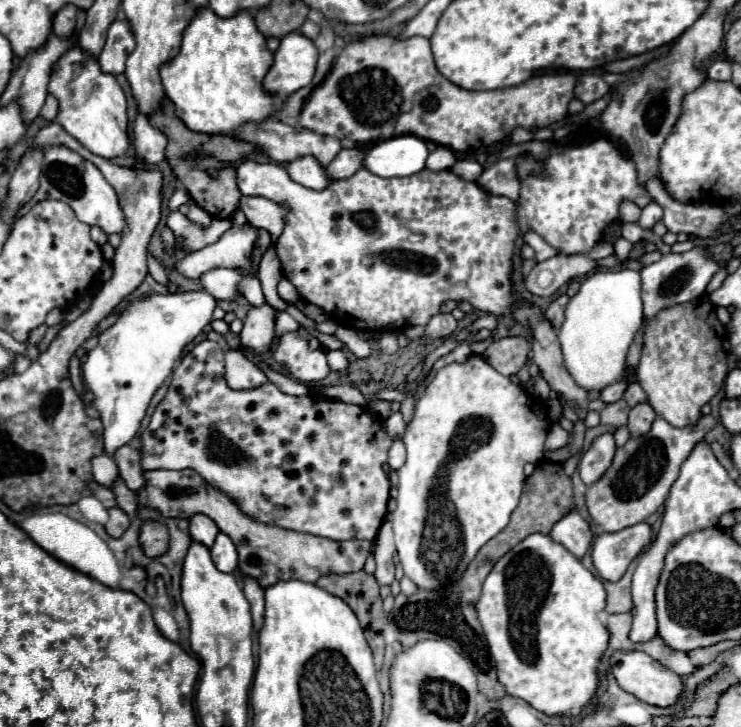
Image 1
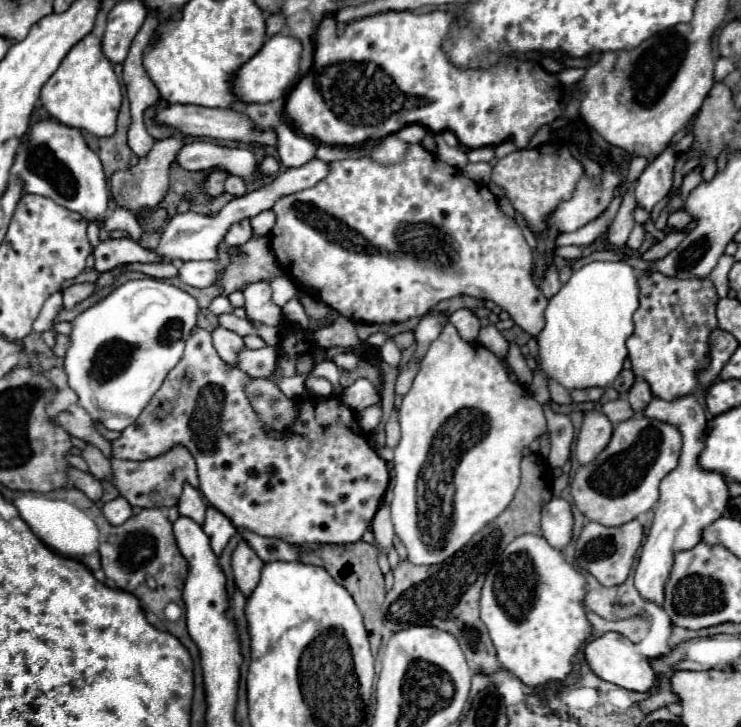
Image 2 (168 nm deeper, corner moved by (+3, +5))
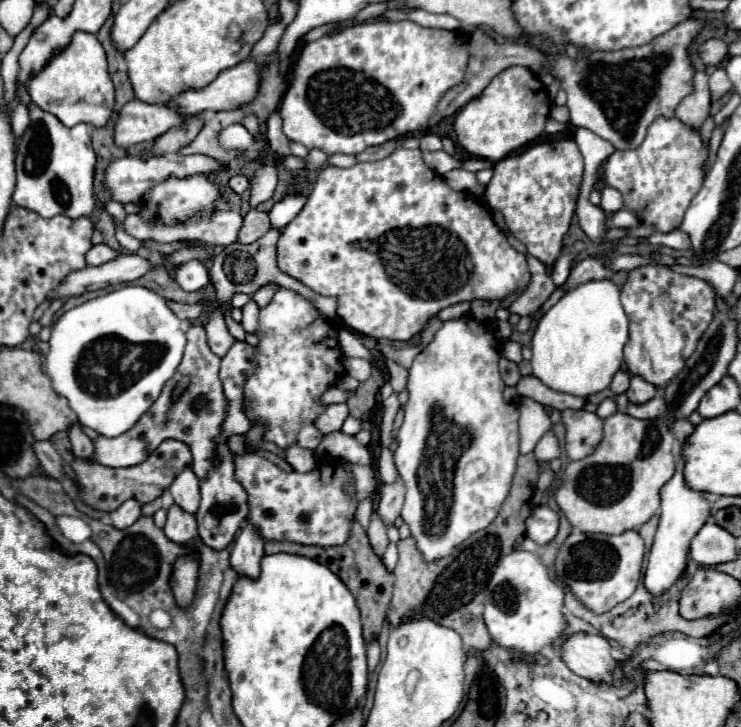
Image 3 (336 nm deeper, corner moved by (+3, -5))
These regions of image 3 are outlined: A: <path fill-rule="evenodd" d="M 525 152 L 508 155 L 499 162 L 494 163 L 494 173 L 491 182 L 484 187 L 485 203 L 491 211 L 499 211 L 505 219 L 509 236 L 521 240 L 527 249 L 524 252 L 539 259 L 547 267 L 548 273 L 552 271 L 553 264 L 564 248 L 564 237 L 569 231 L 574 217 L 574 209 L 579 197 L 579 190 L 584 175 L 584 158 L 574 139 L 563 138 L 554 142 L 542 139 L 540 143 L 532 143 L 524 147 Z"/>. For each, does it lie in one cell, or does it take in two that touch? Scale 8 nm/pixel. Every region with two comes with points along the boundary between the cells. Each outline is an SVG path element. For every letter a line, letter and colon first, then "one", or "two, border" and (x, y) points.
A: one

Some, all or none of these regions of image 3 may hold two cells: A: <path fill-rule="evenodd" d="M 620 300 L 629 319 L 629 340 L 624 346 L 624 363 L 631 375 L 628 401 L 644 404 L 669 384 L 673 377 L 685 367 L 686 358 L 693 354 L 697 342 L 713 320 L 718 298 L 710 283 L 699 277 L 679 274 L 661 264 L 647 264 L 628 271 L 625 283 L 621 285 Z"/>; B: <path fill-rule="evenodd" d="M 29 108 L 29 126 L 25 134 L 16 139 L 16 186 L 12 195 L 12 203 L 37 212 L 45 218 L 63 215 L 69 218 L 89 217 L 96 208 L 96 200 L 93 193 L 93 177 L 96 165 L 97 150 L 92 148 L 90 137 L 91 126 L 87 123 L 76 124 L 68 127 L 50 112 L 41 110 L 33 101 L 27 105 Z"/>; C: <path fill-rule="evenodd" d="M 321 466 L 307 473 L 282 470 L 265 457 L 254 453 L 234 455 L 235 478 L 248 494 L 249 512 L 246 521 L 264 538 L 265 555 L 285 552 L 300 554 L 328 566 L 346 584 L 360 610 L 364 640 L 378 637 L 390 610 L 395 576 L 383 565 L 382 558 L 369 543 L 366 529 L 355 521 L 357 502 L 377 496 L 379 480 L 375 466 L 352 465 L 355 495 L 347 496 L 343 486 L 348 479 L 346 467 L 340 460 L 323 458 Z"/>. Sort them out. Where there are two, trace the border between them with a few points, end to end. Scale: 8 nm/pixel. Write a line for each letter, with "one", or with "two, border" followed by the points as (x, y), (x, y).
A: two, border (632, 375), (640, 375), (660, 390)
B: one
C: two, border (354, 520), (349, 525), (345, 540), (337, 545), (275, 539), (264, 541)

